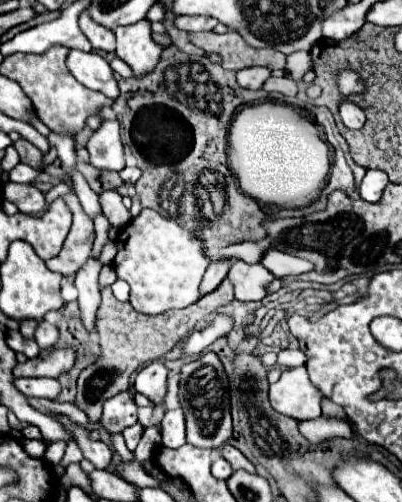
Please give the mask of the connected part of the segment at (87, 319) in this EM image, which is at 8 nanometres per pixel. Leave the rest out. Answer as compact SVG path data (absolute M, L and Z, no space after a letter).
M94 258L76 272L76 288L78 288L78 304L80 304L80 318L84 328L90 334L96 334L96 312L100 308L100 284L98 284L98 272L102 264Z

